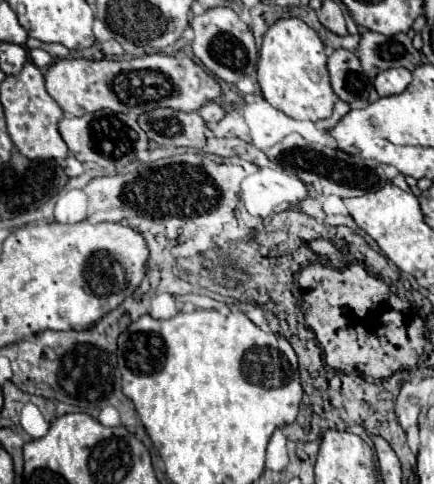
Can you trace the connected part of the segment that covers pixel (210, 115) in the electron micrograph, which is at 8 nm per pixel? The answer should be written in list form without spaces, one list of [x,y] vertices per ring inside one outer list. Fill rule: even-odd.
[[[209,102],[209,104],[201,106],[197,112],[199,112],[199,116],[201,116],[207,124],[219,122],[219,120],[225,116],[225,110],[223,110],[219,104],[215,104],[215,102]]]

